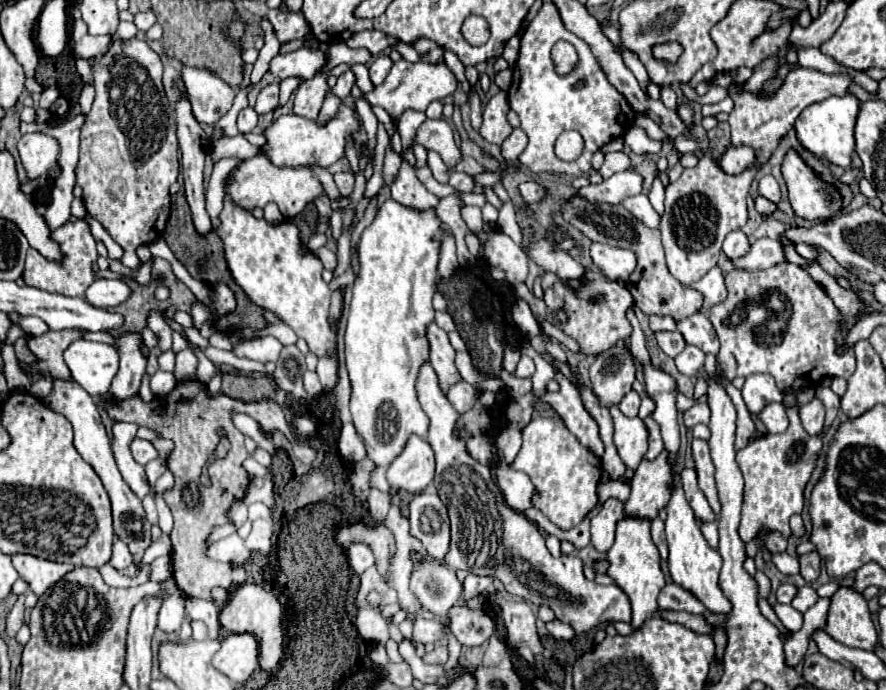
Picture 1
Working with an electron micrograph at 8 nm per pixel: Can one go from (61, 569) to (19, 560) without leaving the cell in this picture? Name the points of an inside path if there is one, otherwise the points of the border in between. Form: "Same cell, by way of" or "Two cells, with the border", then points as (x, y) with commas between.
Same cell, by way of (22, 570)

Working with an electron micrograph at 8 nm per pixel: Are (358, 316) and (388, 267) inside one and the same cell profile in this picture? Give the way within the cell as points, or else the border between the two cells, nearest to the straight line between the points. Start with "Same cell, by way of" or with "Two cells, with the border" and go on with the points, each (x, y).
Same cell, by way of (372, 291)

